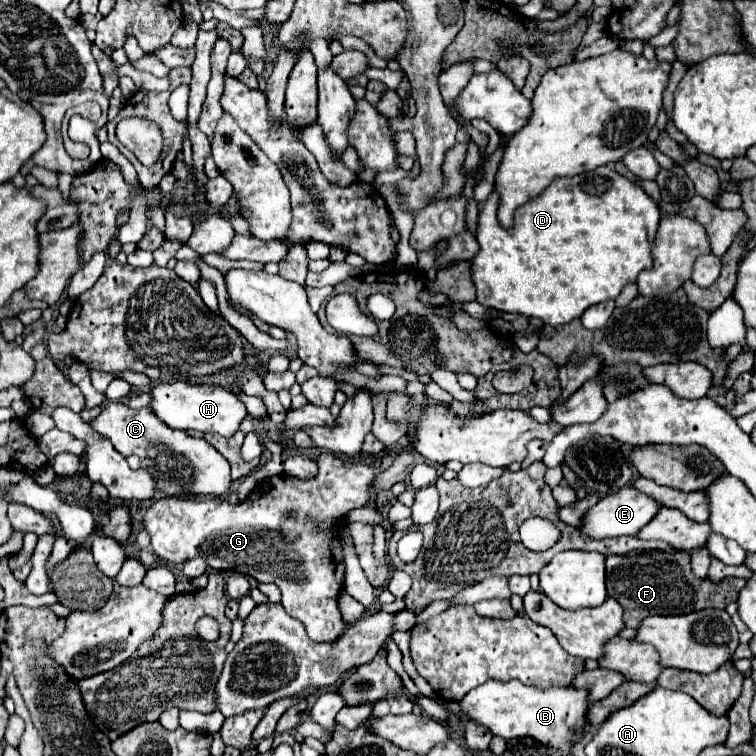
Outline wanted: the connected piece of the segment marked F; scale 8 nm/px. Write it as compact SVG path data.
M642 551L628 555L612 555L606 559L606 587L608 595L618 599L624 607L626 627L638 627L650 615L684 615L706 607L724 609L730 601L738 599L746 579L722 579L714 583L710 579L696 579L690 569L690 553L664 553Z

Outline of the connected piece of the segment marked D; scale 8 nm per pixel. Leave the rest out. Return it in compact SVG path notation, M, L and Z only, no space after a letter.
M598 167L590 173L582 173L578 177L558 177L558 181L552 181L546 191L542 191L542 195L530 199L528 203L524 203L522 207L516 209L514 213L514 225L510 229L502 227L496 219L496 209L499 205L499 195L493 191L490 197L484 201L484 205L480 207L480 215L478 215L478 227L476 227L476 241L480 245L478 253L472 257L470 261L470 269L472 269L472 281L476 287L476 301L488 309L496 309L496 311L506 311L506 313L520 313L520 315L528 315L528 317L536 317L540 321L544 321L546 325L564 325L570 323L572 319L580 317L588 307L602 303L606 299L616 299L620 295L620 291L624 289L626 283L636 281L638 273L646 267L652 265L652 255L650 249L654 245L654 235L658 231L658 223L660 223L660 211L658 205L642 191L640 185L630 183L630 179L622 177L620 173L616 173L610 167Z

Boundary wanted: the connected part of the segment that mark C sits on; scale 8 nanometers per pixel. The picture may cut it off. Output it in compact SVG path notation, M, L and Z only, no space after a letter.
M106 403L104 411L92 421L92 429L112 441L114 449L122 455L138 455L144 459L144 467L160 477L158 489L164 495L184 497L184 495L212 495L224 497L230 491L230 465L228 461L206 441L186 435L186 431L170 429L166 423L158 421L150 407L132 409L122 403Z

